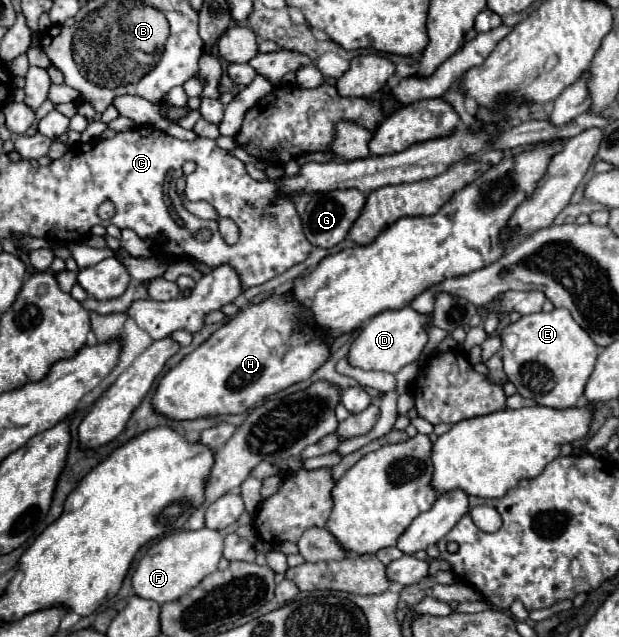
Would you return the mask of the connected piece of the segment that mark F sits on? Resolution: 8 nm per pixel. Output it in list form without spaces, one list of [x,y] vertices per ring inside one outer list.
[[[245,511],[240,518],[224,530],[199,529],[199,531],[179,531],[163,537],[155,545],[147,549],[147,553],[137,563],[137,569],[131,577],[133,591],[141,599],[151,599],[159,605],[175,601],[183,597],[187,591],[191,591],[197,583],[201,583],[207,575],[217,571],[217,563],[223,553],[223,539],[234,533],[240,525],[251,524],[252,517]]]

